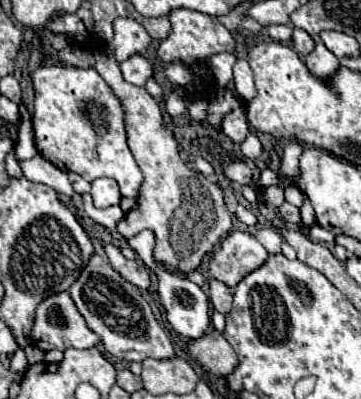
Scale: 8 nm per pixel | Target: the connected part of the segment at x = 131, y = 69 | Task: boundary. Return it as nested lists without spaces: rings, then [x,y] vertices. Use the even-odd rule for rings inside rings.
[[[131,55],[127,61],[121,63],[121,73],[131,85],[145,85],[145,79],[153,75],[153,69],[143,55]]]

